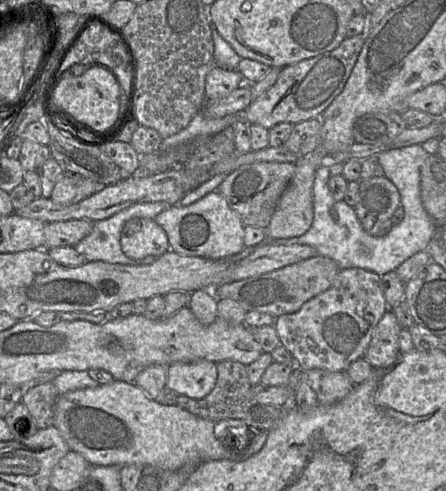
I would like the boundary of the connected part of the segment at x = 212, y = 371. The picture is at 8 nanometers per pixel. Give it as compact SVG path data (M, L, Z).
M208 360L174 363L167 367L166 386L178 395L202 399L214 388L217 364Z

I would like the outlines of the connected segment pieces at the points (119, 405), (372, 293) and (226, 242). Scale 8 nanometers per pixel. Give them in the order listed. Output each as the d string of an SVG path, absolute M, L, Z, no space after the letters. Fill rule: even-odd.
M112 380L106 384L99 384L96 387L92 388L84 388L84 389L77 389L73 391L69 391L63 394L60 394L56 404L54 406L54 424L61 433L62 437L67 442L68 446L71 450L80 453L90 465L95 466L106 466L106 465L126 465L126 464L144 464L150 465L154 467L158 467L165 470L177 470L186 465L200 465L204 462L212 461L212 460L236 460L236 461L243 461L251 457L252 455L258 453L262 447L264 446L267 440L268 432L256 430L254 433L253 438L247 441L243 448L245 449L242 452L236 452L233 450L229 450L224 448L220 442L217 440L214 429L217 422L204 419L198 417L187 410L180 408L177 405L162 405L156 402L154 399L150 398L140 387L138 387L134 382L125 382L119 380Z
M345 268L340 270L326 291L304 303L298 311L277 317L274 328L281 344L294 358L294 366L302 373L311 369L346 372L352 362L363 358L379 321L388 309L381 276L362 268Z
M218 191L210 192L189 206L168 206L154 220L165 230L170 249L179 255L221 260L245 249L245 225Z

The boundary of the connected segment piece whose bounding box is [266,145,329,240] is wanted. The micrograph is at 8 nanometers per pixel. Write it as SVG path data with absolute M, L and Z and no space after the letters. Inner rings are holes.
M320 145L298 159L294 176L283 192L275 212L266 228L267 239L277 240L298 237L305 234L313 223L313 185L317 169L329 162L329 155Z

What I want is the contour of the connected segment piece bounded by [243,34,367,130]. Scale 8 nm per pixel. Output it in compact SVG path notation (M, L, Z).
M367 34L347 37L330 52L283 67L274 85L250 103L244 110L243 117L251 124L259 124L268 130L283 122L294 125L320 118L324 110L342 92L366 37Z

